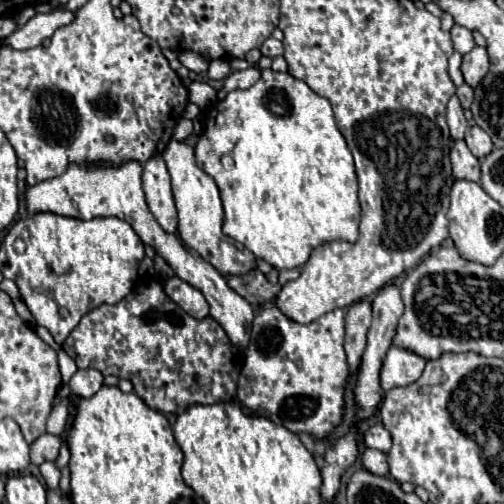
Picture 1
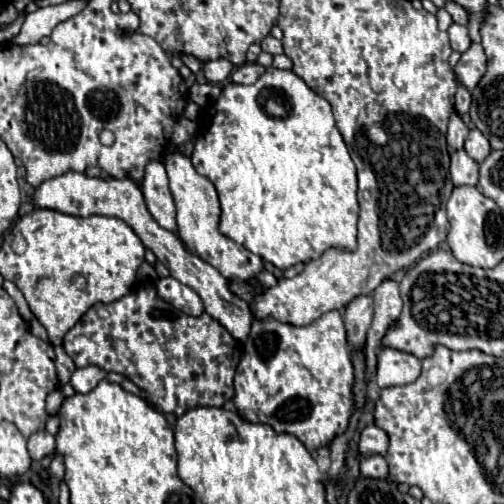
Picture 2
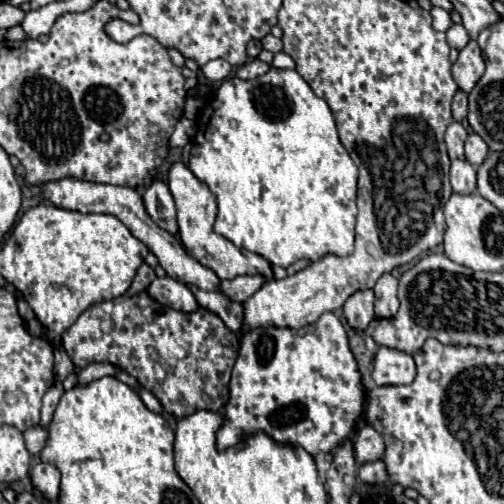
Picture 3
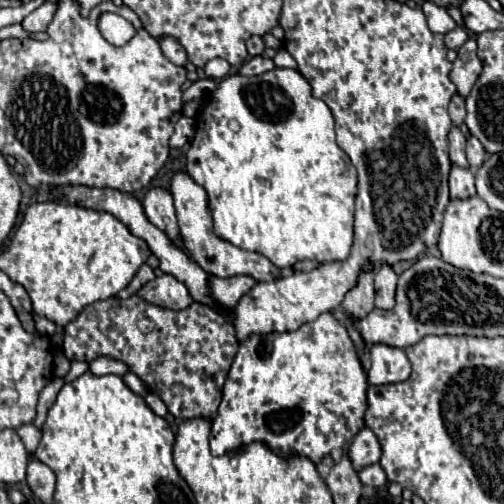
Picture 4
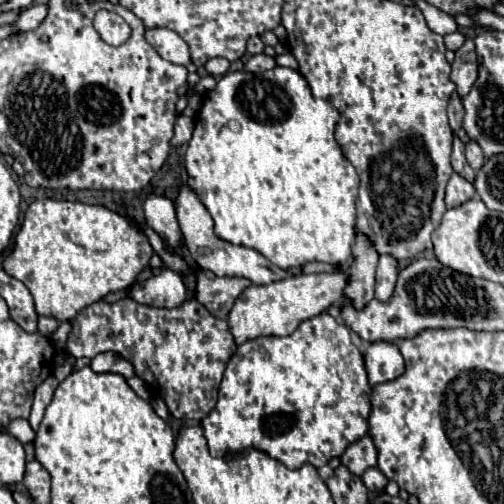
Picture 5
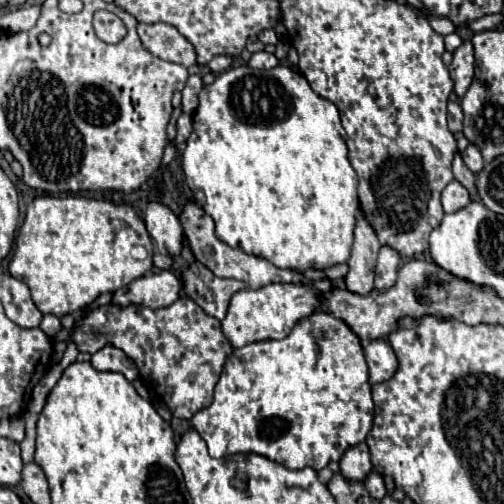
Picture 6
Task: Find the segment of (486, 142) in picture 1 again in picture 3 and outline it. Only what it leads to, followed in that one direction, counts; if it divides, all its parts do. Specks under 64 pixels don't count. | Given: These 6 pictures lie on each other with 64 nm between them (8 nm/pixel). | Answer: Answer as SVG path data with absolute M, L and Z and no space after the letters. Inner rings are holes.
M474 132L468 136L464 148L466 148L466 160L468 160L472 166L476 166L476 168L484 162L484 158L486 158L486 154L488 154L486 142L484 142L478 134L474 134Z

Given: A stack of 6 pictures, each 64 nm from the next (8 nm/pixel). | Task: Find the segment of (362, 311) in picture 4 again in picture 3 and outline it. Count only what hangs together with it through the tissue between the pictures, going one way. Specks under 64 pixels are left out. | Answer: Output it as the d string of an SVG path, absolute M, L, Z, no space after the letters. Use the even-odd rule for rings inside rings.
M364 288L360 292L354 292L342 306L342 314L348 320L348 324L364 332L368 322L374 318L374 292L370 288Z

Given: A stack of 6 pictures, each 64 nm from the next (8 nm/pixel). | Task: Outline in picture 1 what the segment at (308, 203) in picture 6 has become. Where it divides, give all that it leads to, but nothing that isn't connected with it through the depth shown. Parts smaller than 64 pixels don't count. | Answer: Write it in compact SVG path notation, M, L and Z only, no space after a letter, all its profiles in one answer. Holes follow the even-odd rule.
M262 70L260 80L246 90L232 90L204 116L204 130L194 148L196 164L214 178L222 206L222 232L242 242L276 270L302 266L312 250L338 240L356 242L360 224L358 180L344 136L336 128L332 106L288 72Z

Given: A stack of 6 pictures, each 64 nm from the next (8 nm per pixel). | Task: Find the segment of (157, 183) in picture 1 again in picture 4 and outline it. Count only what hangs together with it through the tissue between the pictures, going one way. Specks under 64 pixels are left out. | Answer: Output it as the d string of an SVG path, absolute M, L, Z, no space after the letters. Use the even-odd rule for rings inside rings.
M152 188L144 202L142 202L146 218L162 230L172 242L178 238L178 224L176 224L176 212L174 212L174 202L172 194L162 190L162 188Z

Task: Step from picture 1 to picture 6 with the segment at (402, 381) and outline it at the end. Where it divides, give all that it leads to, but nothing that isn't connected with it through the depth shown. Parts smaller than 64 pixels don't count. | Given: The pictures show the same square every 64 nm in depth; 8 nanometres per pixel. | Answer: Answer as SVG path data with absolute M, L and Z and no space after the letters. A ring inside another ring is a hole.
M382 338L370 340L364 348L366 364L370 370L370 384L378 384L384 380L390 380L398 368L398 360L394 356L394 350L390 344Z

